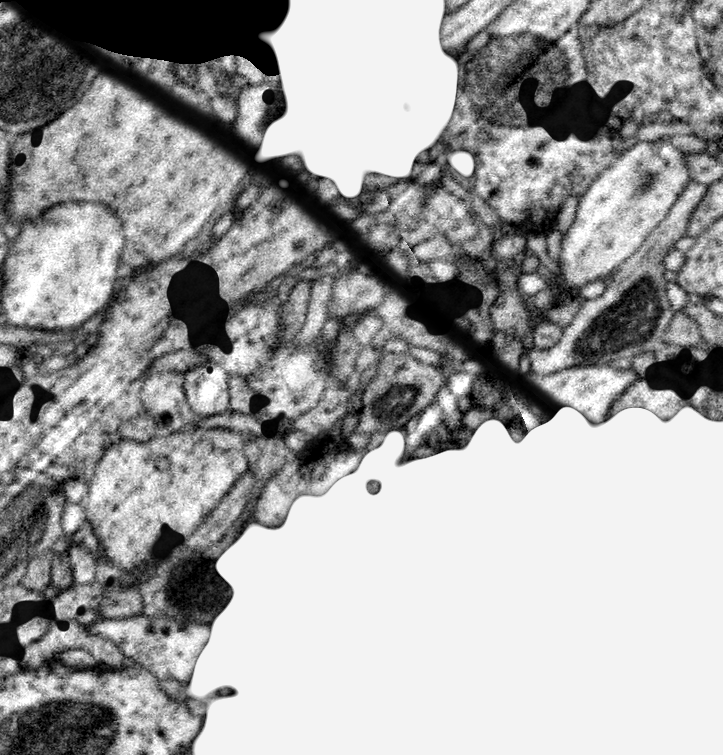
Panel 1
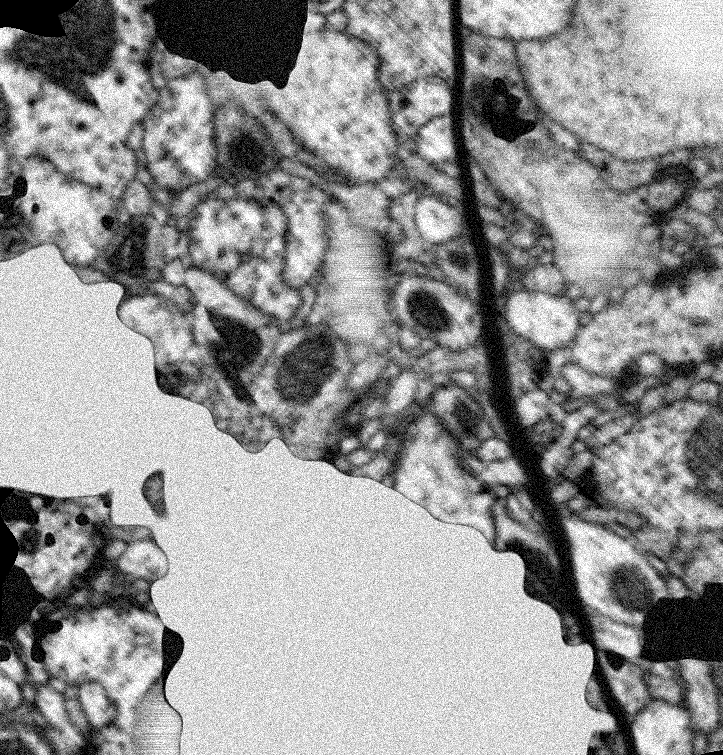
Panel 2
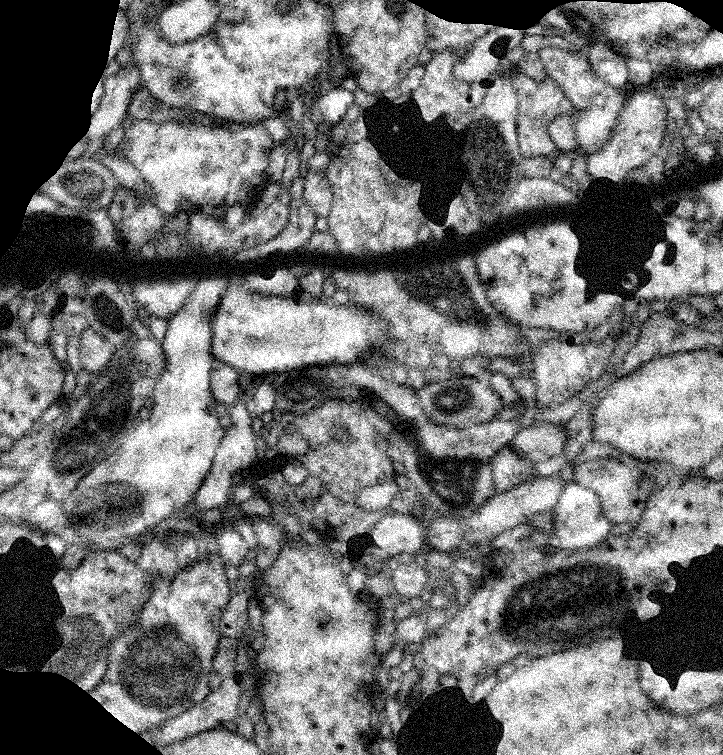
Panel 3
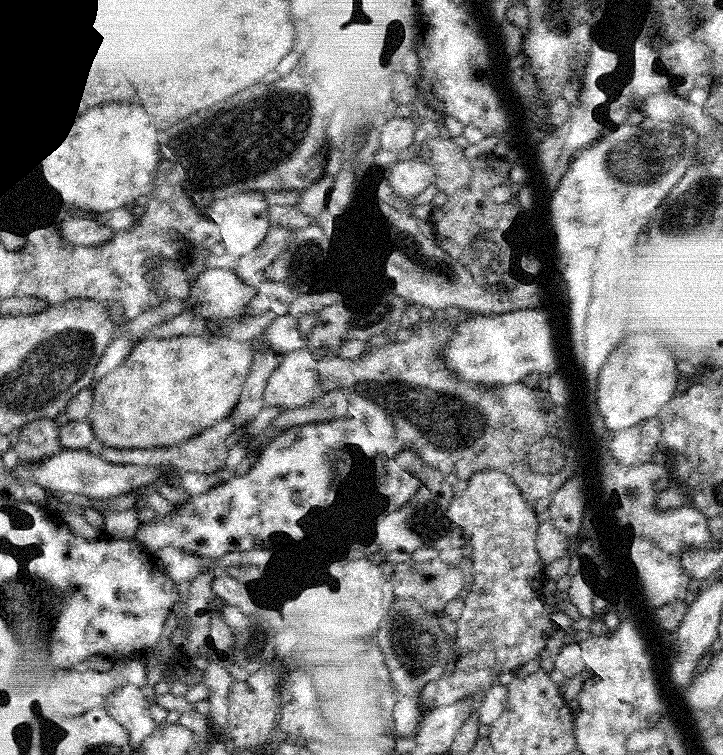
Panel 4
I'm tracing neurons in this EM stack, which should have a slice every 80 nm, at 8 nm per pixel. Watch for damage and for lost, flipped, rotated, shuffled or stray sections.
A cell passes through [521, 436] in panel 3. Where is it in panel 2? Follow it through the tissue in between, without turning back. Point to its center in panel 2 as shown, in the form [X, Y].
[437, 223]

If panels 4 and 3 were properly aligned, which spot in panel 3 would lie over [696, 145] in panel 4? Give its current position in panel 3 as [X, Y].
[70, 500]

